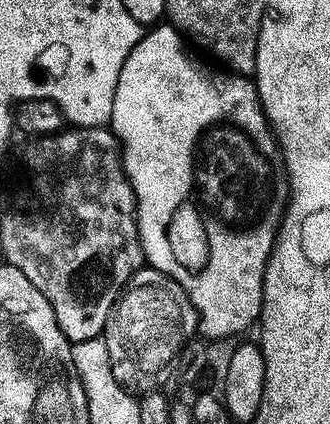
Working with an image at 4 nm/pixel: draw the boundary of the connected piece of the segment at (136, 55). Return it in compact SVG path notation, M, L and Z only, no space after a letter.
M159 25L148 30L142 41L129 53L125 69L121 69L121 81L117 81L117 97L113 101L113 117L109 124L123 146L123 168L135 194L135 205L139 221L139 236L143 242L143 254L152 268L167 274L169 278L184 287L189 300L196 307L199 315L199 328L202 338L231 339L234 335L243 335L251 326L260 322L263 314L263 286L267 262L275 248L275 236L283 227L287 215L287 205L291 201L291 178L287 175L287 162L283 159L283 150L279 148L278 139L272 135L271 124L259 100L259 90L246 75L224 73L222 70L210 71L203 63L198 63L187 52L188 44L170 25Z

